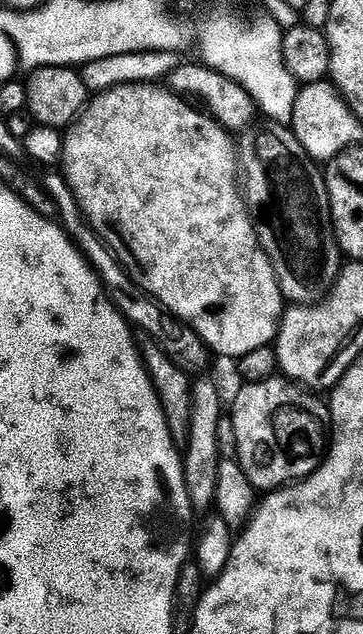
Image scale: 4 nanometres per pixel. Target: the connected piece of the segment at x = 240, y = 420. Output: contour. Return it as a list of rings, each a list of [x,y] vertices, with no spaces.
[[[278,375],[267,379],[263,383],[254,385],[245,383],[240,386],[237,398],[233,401],[231,418],[234,423],[238,451],[236,460],[240,462],[247,479],[257,491],[272,491],[311,476],[325,461],[327,446],[331,441],[331,426],[333,415],[324,400],[320,401],[316,392],[310,391],[296,381],[290,381]]]

